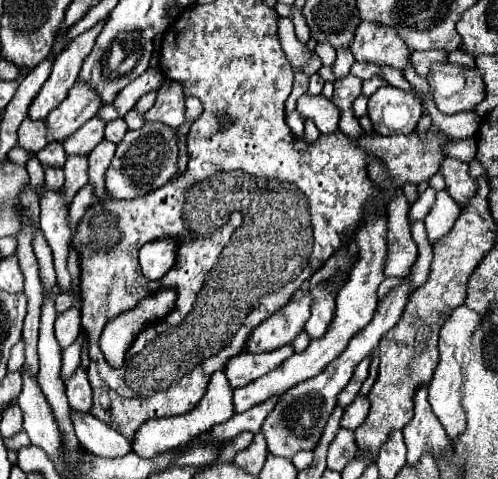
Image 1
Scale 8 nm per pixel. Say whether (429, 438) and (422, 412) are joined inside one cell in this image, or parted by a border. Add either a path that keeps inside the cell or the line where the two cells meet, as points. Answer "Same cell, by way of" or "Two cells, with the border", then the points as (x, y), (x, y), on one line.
Same cell, by way of (434, 434)

